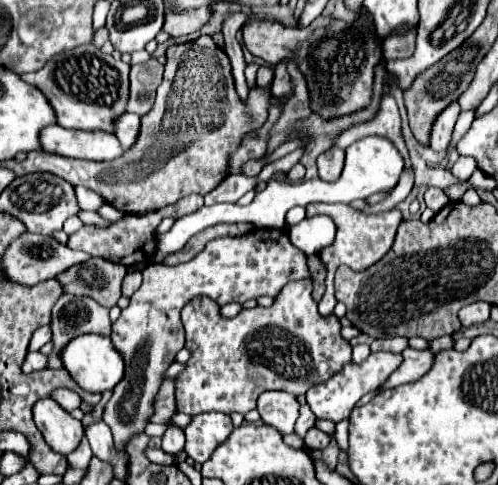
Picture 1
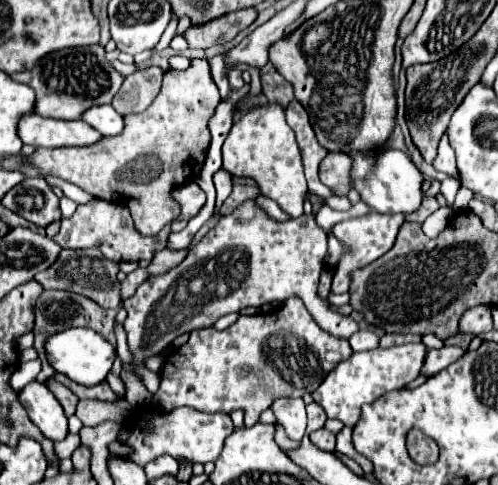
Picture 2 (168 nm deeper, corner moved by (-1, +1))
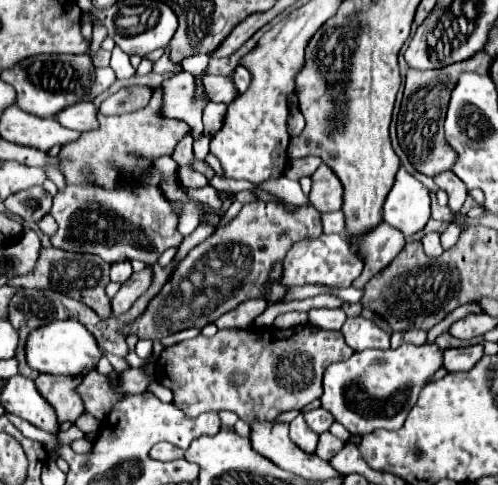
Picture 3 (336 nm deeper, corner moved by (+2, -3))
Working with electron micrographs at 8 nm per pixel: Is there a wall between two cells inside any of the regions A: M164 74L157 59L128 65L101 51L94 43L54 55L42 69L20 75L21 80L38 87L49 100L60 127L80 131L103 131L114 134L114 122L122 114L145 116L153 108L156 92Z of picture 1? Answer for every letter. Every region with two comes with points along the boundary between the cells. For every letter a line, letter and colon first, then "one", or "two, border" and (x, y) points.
A: two, border (130, 65), (129, 94), (125, 105), (127, 110)

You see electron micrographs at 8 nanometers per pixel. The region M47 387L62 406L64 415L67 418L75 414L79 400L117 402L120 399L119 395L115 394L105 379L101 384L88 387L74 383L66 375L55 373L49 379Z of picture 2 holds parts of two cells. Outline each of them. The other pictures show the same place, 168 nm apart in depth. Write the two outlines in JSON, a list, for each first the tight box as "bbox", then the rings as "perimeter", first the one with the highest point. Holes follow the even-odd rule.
[{"bbox":[53,373,120,402],"perimeter":[[[61,373],[53,374],[53,379],[66,386],[66,388],[72,390],[74,395],[79,400],[99,400],[102,402],[117,402],[120,397],[116,395],[114,390],[110,388],[108,381],[105,379],[101,384],[95,384],[94,386],[84,386],[78,383],[74,383],[68,376]]]},{"bbox":[47,378,79,418],"perimeter":[[[53,378],[49,379],[47,387],[54,394],[60,406],[62,406],[64,415],[67,418],[74,415],[79,399],[74,395],[72,390],[66,388],[66,386]]]}]

